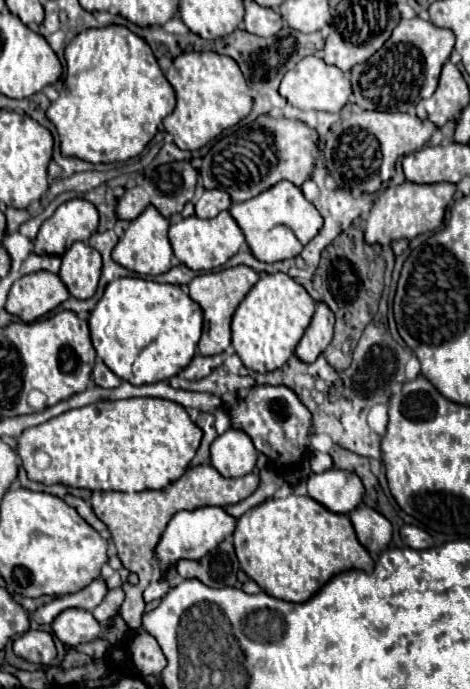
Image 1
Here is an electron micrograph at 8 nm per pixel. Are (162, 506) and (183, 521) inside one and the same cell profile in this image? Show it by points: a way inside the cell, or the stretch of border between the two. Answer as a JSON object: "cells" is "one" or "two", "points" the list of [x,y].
{"cells":"two","points":[[157,574],[154,550],[172,516],[175,516],[182,510],[194,511],[198,510],[198,508],[207,508],[208,506],[225,509]]}

